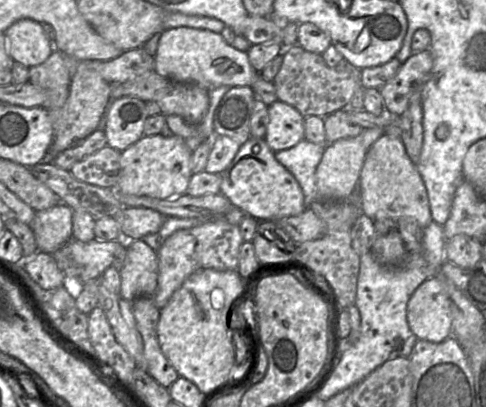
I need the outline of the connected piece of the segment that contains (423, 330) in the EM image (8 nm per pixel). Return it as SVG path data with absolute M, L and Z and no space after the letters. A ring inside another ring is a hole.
M429 278L415 290L407 304L407 322L419 340L440 343L452 335L450 300L440 278Z

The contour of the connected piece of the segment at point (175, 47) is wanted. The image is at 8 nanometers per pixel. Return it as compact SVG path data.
M177 27L164 30L155 56L155 71L181 83L194 83L208 90L220 86L249 86L260 73L251 66L247 52L227 44L220 33L206 29Z

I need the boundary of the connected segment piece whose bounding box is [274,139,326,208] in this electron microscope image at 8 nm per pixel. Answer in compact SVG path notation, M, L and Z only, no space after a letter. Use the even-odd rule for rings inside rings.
M302 139L289 149L274 152L275 159L293 174L301 186L306 208L315 200L323 200L317 197L316 168L325 147Z

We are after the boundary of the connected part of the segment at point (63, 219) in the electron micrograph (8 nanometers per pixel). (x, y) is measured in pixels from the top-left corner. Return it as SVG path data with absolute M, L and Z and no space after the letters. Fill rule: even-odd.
M61 201L48 209L36 211L31 227L38 251L54 254L73 238L73 209Z

